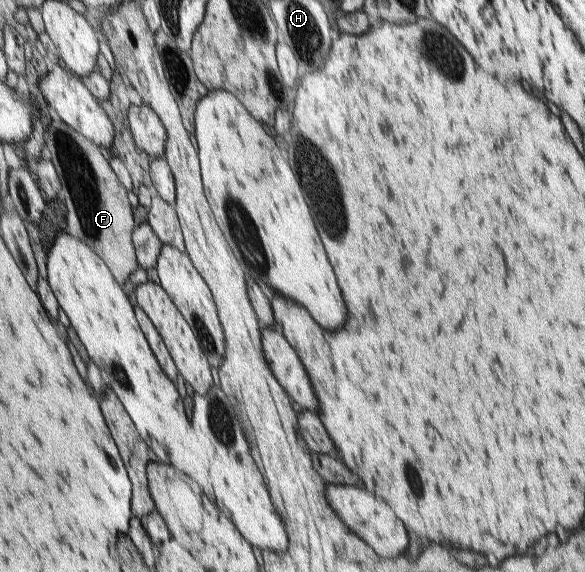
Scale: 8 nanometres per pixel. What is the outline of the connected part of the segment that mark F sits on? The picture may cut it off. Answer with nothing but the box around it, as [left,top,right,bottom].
[45,116,138,283]

